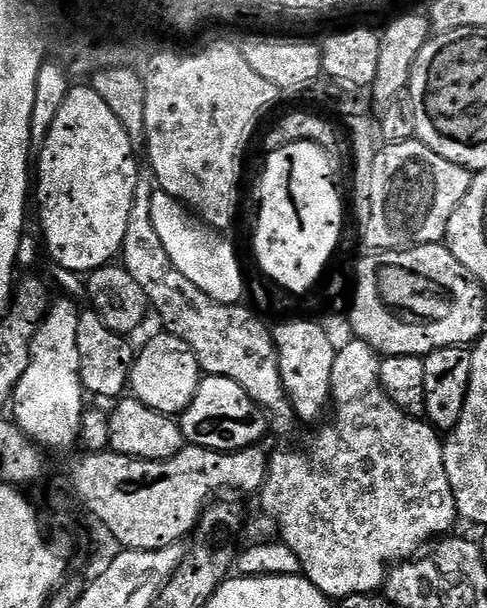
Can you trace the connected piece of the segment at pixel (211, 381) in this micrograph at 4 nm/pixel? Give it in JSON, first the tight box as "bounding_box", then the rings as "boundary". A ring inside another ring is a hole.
{"bounding_box":[179,375,267,451],"boundary":[[[205,375],[197,386],[195,397],[186,411],[179,416],[181,433],[190,447],[202,447],[208,451],[243,451],[260,444],[267,431],[267,416],[253,399],[227,377]]]}

